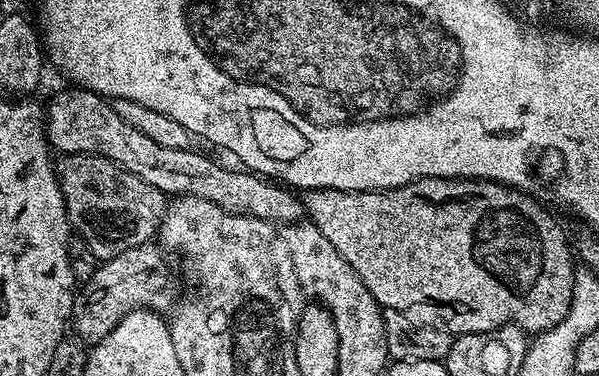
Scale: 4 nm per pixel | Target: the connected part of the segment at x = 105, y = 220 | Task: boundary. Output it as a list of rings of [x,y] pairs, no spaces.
[[[67,155],[62,160],[57,165],[57,176],[67,204],[68,222],[80,238],[89,242],[96,259],[121,255],[129,247],[148,244],[158,234],[168,194],[114,165],[108,157]]]

